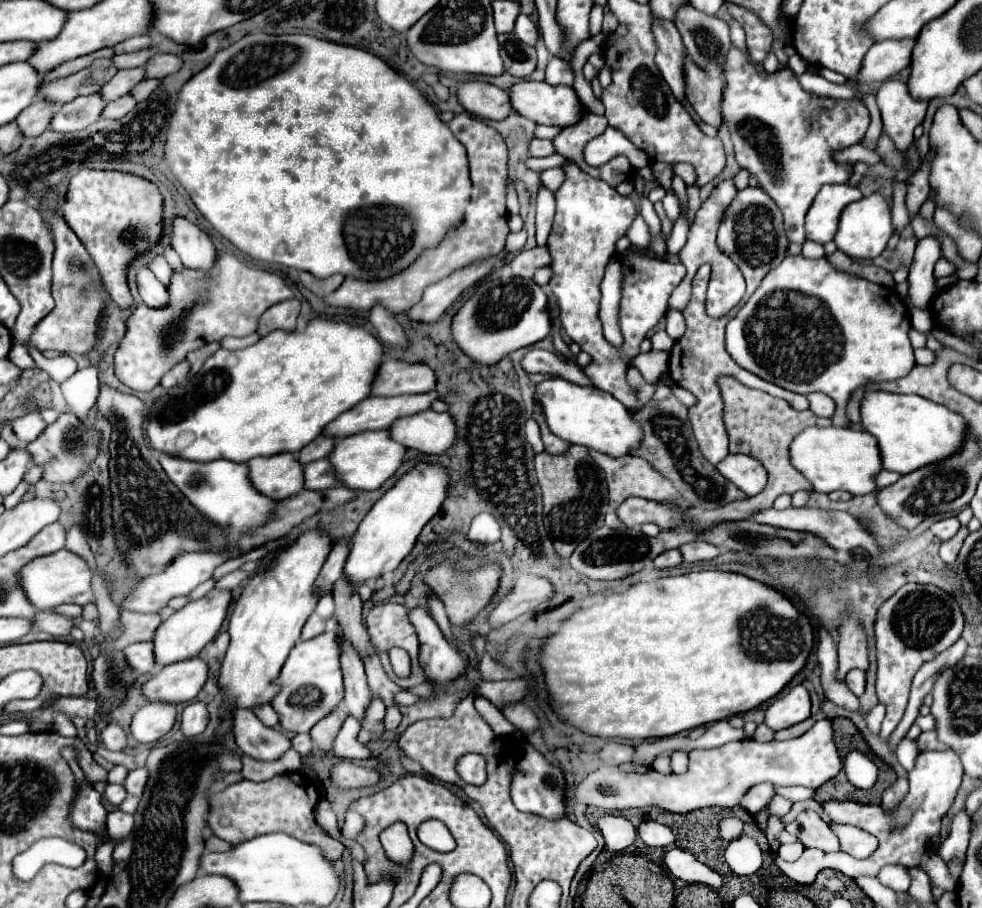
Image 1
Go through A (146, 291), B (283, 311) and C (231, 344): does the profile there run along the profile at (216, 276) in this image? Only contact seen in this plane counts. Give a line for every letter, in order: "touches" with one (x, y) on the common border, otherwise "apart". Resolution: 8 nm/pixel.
A: touches (160, 306)
B: touches (269, 307)
C: touches (237, 337)

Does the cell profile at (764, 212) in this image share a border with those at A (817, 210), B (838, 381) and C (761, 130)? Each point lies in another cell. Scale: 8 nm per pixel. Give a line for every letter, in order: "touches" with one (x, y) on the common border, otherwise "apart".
A: apart
B: touches (763, 278)
C: touches (778, 207)

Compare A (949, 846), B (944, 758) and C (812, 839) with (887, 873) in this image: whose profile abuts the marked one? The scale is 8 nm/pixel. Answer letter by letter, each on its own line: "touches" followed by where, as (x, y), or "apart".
A: apart
B: touches (891, 864)
C: apart

